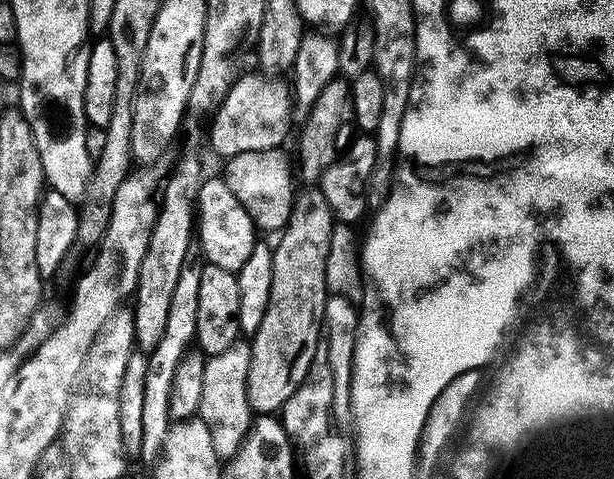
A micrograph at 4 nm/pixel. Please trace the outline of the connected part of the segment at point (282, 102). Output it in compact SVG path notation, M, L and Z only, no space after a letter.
M253 72L249 75L238 76L232 85L229 93L225 97L218 110L214 112L210 120L209 143L212 149L223 159L236 156L237 153L261 152L278 150L282 145L289 129L293 111L292 100L279 87L274 87L274 82L268 81L264 76Z

